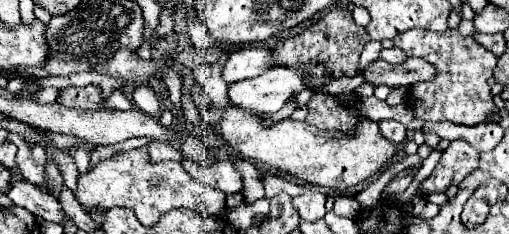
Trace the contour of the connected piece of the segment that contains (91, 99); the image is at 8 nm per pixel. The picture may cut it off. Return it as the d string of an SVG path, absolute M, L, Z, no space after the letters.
M84 86L84 88L66 88L60 98L60 104L72 106L72 108L86 108L86 110L98 110L102 102L102 90L98 86Z

